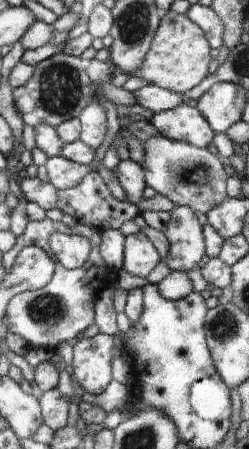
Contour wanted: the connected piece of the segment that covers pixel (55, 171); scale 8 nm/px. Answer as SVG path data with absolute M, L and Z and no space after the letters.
M53 156L44 163L49 181L58 190L75 187L85 175L91 172L89 165L67 161L63 157Z

